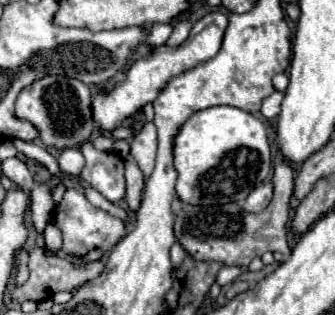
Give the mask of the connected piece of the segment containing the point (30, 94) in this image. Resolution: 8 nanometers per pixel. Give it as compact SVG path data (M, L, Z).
M46 75L44 79L36 79L36 83L32 83L32 87L24 87L24 91L20 91L20 95L16 99L16 117L28 119L38 129L40 139L50 147L58 147L58 149L76 147L76 145L82 145L84 141L88 141L92 131L96 129L96 125L92 123L92 115L90 115L90 99L92 99L90 87L80 83L78 79L72 79L66 75Z

